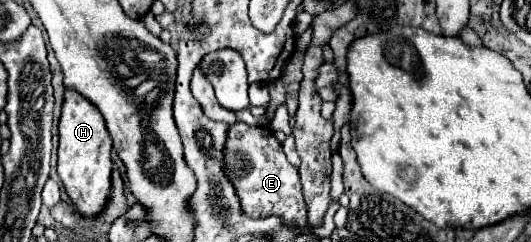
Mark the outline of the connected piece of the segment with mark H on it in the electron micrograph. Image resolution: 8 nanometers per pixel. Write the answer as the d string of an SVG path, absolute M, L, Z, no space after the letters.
M74 89L64 91L64 103L62 103L62 115L60 115L60 147L58 147L58 175L64 183L64 189L86 217L94 217L110 193L110 173L112 173L112 137L108 129L104 127L104 117L100 117L100 111L92 107L80 93Z

